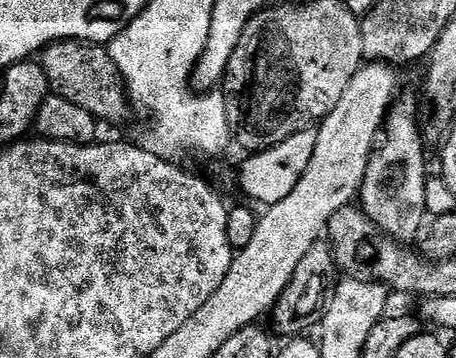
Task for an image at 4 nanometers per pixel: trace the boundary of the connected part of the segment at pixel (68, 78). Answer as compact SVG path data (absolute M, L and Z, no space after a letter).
M52 42L40 54L40 65L48 78L50 94L58 94L64 100L84 108L99 123L122 122L132 111L126 96L126 87L118 75L116 64L105 45L93 42Z

